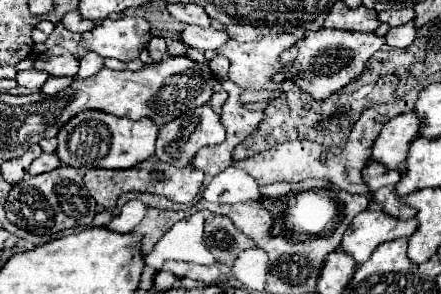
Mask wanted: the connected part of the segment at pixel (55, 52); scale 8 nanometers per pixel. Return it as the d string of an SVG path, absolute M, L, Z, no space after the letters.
M53 46L35 58L35 68L45 70L51 76L75 76L79 60L63 46Z

